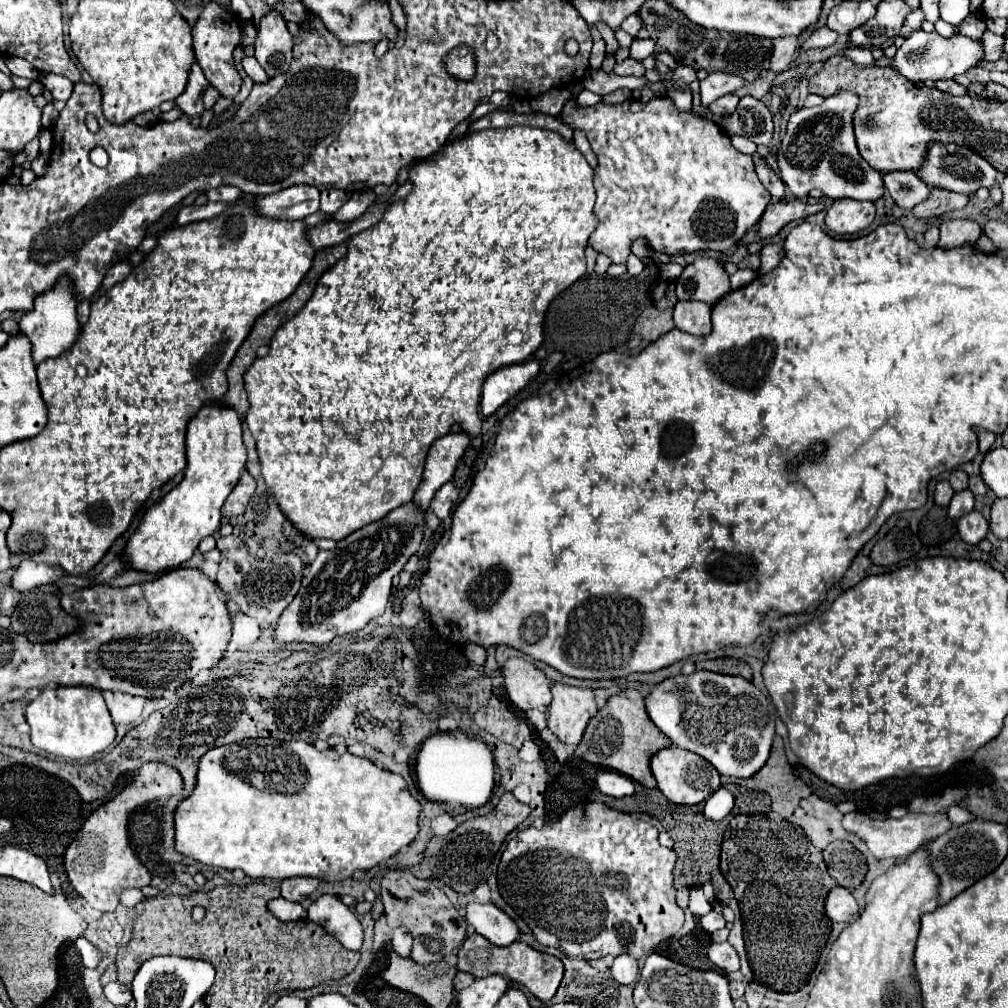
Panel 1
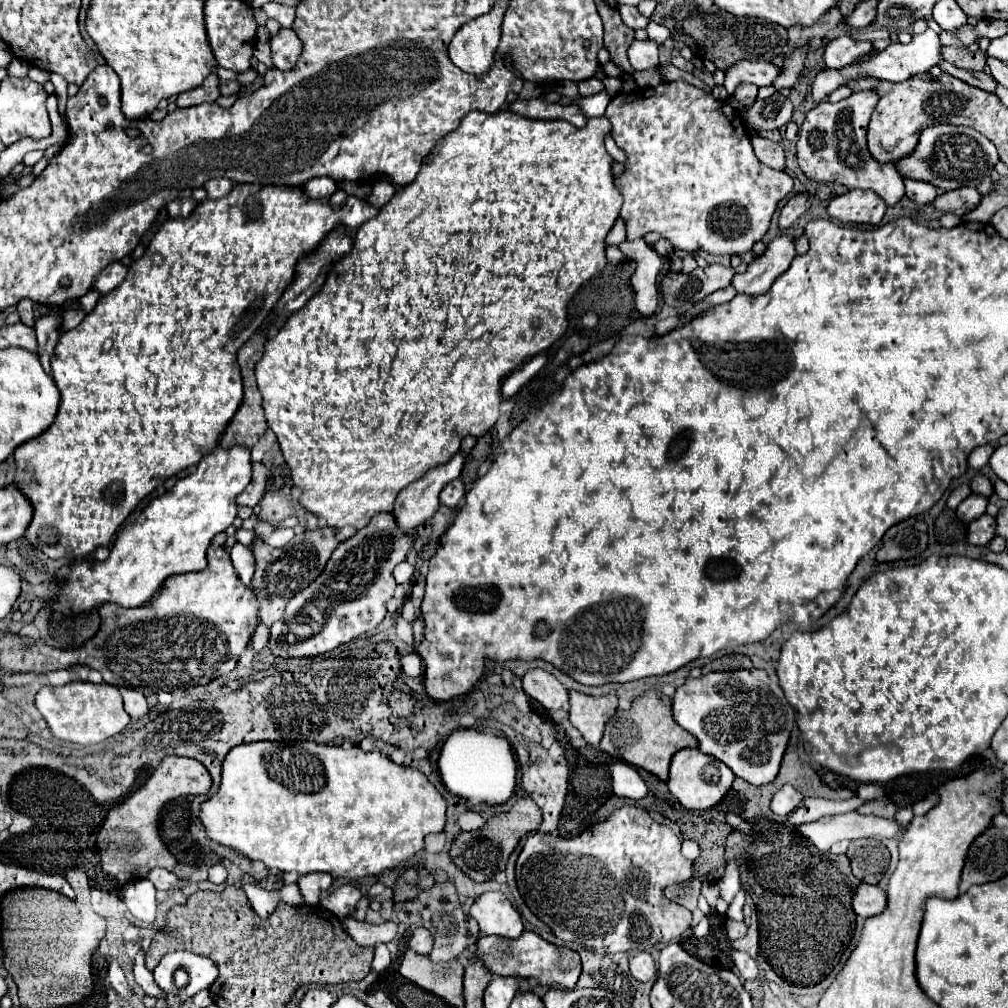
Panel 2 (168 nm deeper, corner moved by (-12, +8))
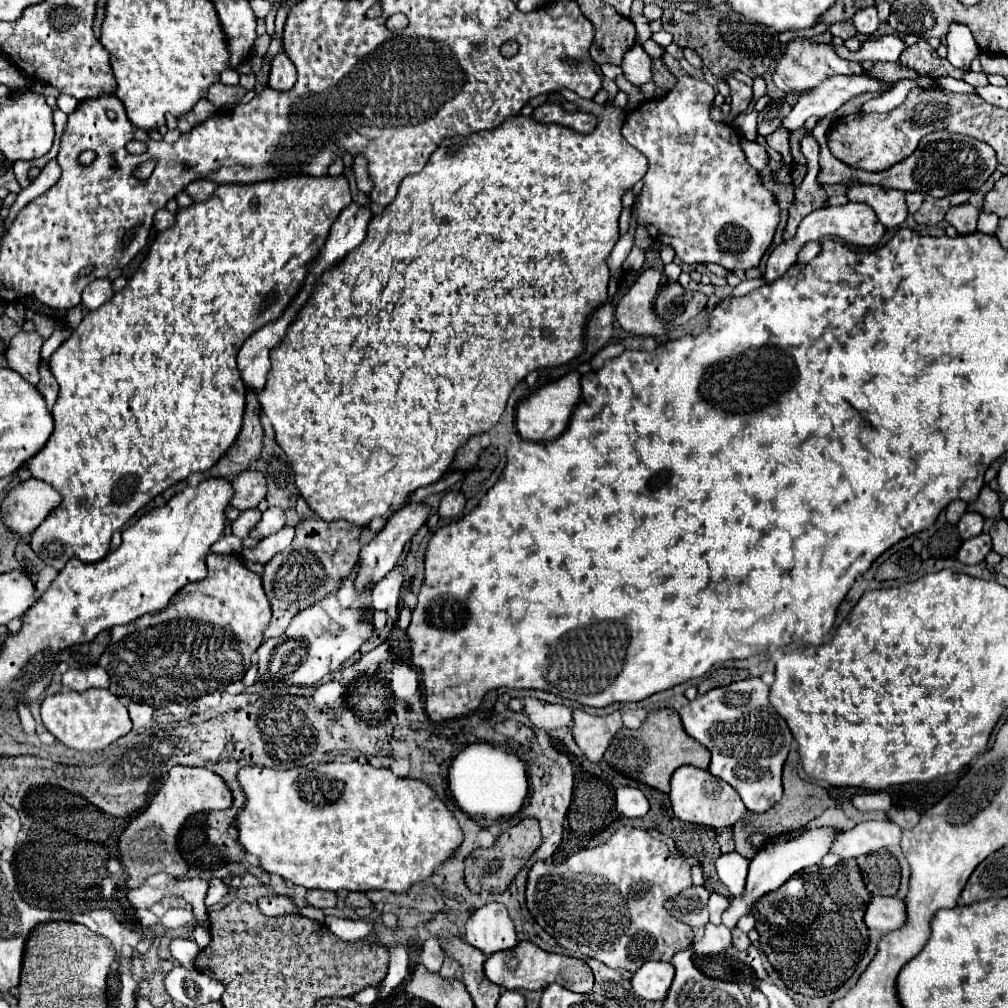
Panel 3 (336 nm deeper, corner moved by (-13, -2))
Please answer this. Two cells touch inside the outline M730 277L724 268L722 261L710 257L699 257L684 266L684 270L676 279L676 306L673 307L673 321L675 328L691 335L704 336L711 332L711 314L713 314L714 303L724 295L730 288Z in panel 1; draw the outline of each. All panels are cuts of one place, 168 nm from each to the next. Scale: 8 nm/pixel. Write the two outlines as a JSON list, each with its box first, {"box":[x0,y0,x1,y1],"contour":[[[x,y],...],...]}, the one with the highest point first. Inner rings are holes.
[{"box":[675,257,731,306],"contour":[[[699,257],[684,266],[676,279],[675,293],[680,301],[703,301],[714,306],[731,291],[730,287],[730,277],[722,261]]]},{"box":[673,301,713,336],"contour":[[[677,301],[673,307],[675,328],[691,335],[704,336],[711,332],[713,306],[703,301]]]}]

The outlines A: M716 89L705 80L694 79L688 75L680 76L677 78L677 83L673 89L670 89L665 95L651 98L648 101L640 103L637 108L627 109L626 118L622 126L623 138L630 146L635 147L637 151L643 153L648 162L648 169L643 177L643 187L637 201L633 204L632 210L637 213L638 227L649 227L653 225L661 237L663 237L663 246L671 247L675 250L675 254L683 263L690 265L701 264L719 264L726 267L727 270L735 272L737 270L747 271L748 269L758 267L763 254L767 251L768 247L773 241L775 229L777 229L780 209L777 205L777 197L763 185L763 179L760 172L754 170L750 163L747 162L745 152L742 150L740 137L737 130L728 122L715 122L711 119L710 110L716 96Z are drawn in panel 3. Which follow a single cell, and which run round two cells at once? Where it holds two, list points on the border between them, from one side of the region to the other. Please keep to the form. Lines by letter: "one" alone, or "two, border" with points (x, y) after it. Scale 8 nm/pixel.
A: one

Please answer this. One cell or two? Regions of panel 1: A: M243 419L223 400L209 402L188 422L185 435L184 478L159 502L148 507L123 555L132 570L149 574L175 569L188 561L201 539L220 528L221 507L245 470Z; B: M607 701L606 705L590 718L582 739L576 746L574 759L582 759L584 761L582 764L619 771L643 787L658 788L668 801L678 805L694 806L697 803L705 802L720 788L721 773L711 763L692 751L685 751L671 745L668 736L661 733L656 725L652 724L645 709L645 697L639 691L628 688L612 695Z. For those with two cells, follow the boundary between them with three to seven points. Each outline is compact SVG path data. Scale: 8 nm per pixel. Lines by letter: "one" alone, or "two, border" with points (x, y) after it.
A: one
B: two, border (671, 745), (661, 748), (649, 760), (649, 767), (657, 787)

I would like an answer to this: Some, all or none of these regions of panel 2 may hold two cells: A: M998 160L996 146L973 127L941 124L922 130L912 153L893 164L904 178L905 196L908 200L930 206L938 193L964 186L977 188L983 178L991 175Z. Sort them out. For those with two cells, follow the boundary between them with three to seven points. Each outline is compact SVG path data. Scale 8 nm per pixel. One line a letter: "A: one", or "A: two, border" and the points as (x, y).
A: two, border (904, 178), (909, 177), (924, 181), (931, 184), (938, 192)

